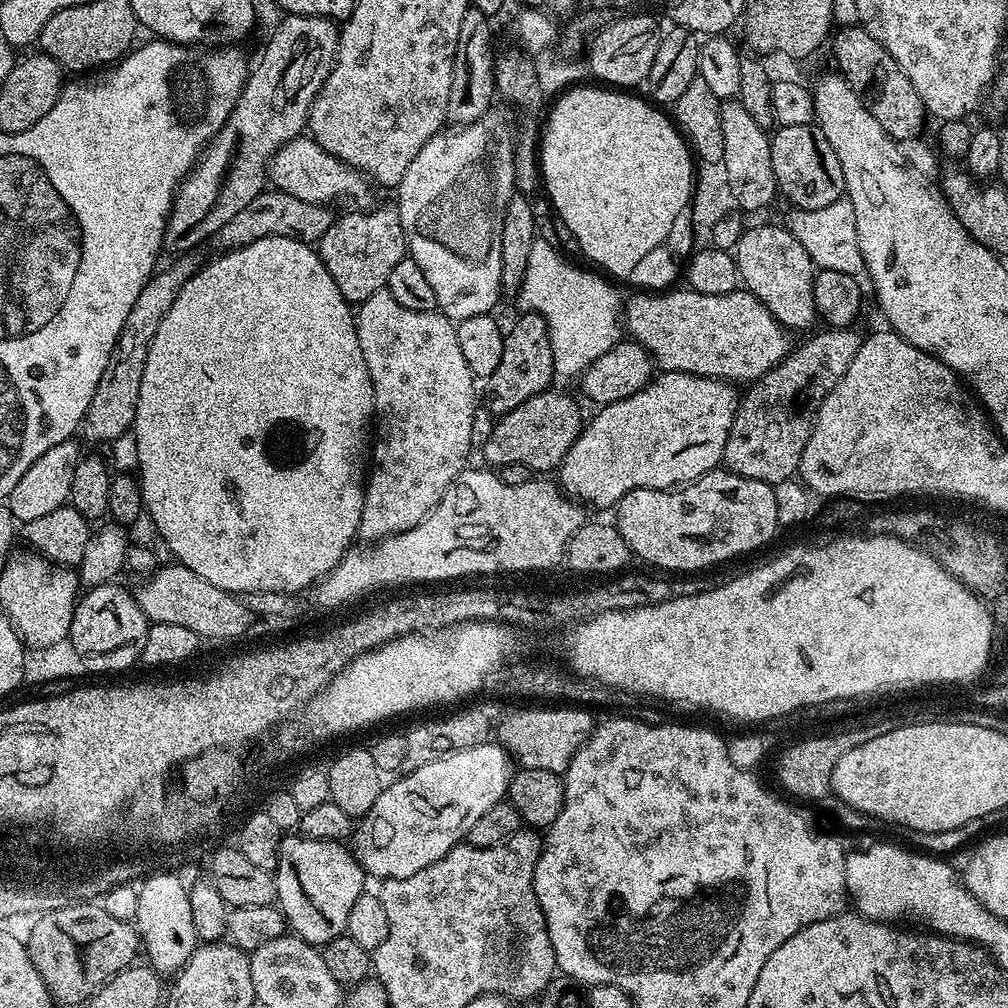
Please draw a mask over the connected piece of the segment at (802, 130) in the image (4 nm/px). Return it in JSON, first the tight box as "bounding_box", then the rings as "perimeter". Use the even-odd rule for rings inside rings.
{"bounding_box":[770,123,845,210],"perimeter":[[[815,123],[777,127],[770,136],[770,166],[774,170],[779,195],[785,196],[792,203],[793,209],[819,210],[832,202],[838,202],[840,197],[845,195],[842,165],[838,163],[838,154],[834,154],[834,146],[830,146],[826,134],[822,134],[822,130],[816,127]]]}

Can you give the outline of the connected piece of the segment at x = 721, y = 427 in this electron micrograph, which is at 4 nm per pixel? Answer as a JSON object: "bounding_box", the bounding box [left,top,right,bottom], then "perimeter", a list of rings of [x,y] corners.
{"bounding_box":[558,372,738,509],"perimeter":[[[660,372],[646,387],[638,390],[638,394],[630,394],[630,398],[622,398],[622,402],[603,405],[597,411],[600,413],[593,420],[589,419],[585,423],[580,430],[580,437],[574,442],[574,446],[570,446],[566,458],[560,463],[558,469],[558,475],[560,475],[560,480],[558,479],[559,487],[577,502],[583,502],[585,505],[593,504],[596,508],[609,507],[608,509],[611,509],[619,504],[622,497],[630,494],[630,490],[642,490],[643,488],[646,490],[662,490],[663,488],[675,490],[683,485],[692,483],[698,478],[702,478],[707,472],[711,472],[713,468],[721,463],[724,455],[726,438],[730,434],[730,426],[734,422],[738,407],[738,392],[736,396],[736,392],[732,388],[735,387],[729,381],[715,380],[709,376],[695,376],[685,372]]]}

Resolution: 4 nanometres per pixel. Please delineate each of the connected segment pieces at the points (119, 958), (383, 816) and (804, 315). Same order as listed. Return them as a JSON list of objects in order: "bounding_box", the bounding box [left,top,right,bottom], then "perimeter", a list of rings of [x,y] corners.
[{"bounding_box":[26,902,142,1005],"perimeter":[[[96,902],[65,903],[63,906],[53,907],[51,912],[37,915],[35,920],[36,925],[29,930],[28,936],[26,935],[28,953],[57,1005],[83,1005],[115,972],[129,967],[135,961],[132,959],[135,958],[136,952],[138,956],[142,948],[140,933],[135,927],[127,920],[106,914],[106,910],[102,910]]]},{"bounding_box":[354,742,514,882],"perimeter":[[[485,742],[473,748],[458,748],[449,751],[449,756],[441,760],[432,760],[429,764],[420,764],[409,776],[401,775],[392,785],[381,791],[378,802],[370,806],[370,810],[359,821],[354,832],[354,855],[356,861],[364,867],[369,877],[377,876],[383,882],[394,878],[410,878],[410,874],[418,874],[418,870],[426,870],[426,866],[434,866],[467,837],[470,826],[490,810],[497,802],[508,795],[508,787],[512,781],[514,761],[498,742]]]},{"bounding_box":[734,224,817,330],"perimeter":[[[756,224],[745,227],[734,249],[736,268],[740,271],[743,287],[774,314],[774,318],[789,330],[808,328],[817,323],[814,306],[814,278],[817,269],[805,246],[798,242],[788,226]]]}]

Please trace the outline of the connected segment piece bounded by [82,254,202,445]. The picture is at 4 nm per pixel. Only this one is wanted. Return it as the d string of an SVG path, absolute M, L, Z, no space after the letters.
M196 254L181 255L169 268L161 267L153 274L146 286L142 286L142 294L134 298L134 306L126 317L126 322L122 322L114 350L110 350L110 362L106 362L102 378L98 378L98 390L94 390L94 398L90 398L88 413L84 416L82 436L84 432L90 443L107 445L135 425L138 390L142 386L142 370L146 370L146 354L150 342L154 334L158 334L158 326L166 310L170 310L182 286L196 275L201 264L202 260Z

